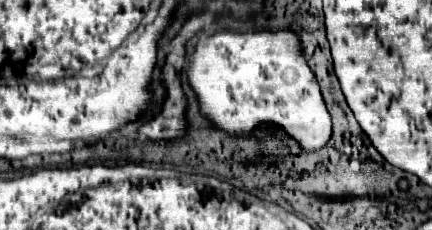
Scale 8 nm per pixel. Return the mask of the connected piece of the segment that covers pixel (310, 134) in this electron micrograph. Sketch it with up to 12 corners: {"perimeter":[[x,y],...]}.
{"perimeter":[[214,34],[188,76],[228,134],[332,136],[296,34]]}

